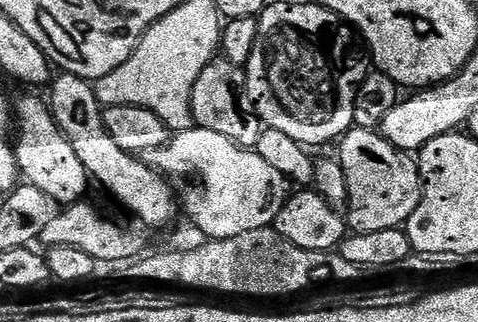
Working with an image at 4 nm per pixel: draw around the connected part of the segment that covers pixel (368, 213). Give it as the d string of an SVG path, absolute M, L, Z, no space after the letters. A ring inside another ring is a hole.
M352 127L350 132L343 133L337 144L339 147L337 159L345 170L347 183L345 219L356 233L403 228L407 219L413 214L413 210L417 210L419 200L423 197L423 185L419 179L416 157L394 148L378 131L370 132L367 128L359 127Z

